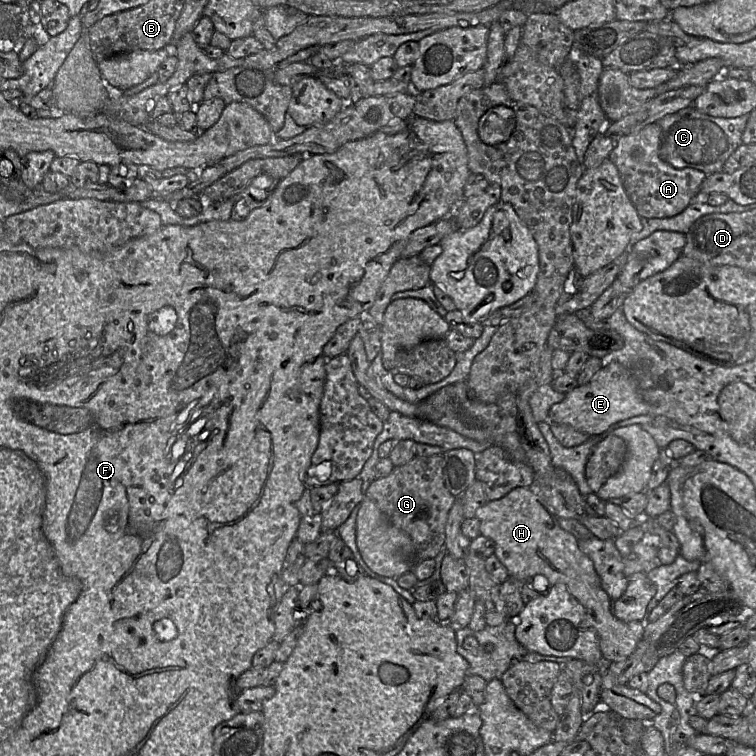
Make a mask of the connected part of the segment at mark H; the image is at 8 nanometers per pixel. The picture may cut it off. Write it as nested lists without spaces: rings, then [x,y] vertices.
[[[517,487],[511,490],[503,498],[488,501],[477,509],[475,518],[480,522],[480,534],[491,539],[495,545],[494,555],[507,568],[509,575],[519,580],[531,583],[531,587],[537,590],[531,576],[543,575],[550,585],[562,583],[569,592],[584,606],[587,620],[594,627],[599,639],[599,646],[606,663],[621,661],[630,656],[643,638],[644,621],[624,622],[618,619],[612,611],[612,600],[601,586],[600,578],[593,566],[592,560],[578,547],[577,539],[558,525],[558,521],[544,504],[544,501],[536,494],[532,487]]]

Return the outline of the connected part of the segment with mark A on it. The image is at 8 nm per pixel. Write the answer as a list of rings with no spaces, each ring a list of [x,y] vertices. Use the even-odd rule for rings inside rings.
[[[657,122],[646,125],[640,131],[622,135],[616,138],[615,146],[609,154],[609,159],[617,167],[625,191],[642,218],[669,218],[685,210],[700,192],[706,174],[694,168],[677,169],[661,159],[659,149],[662,138],[662,129]]]

